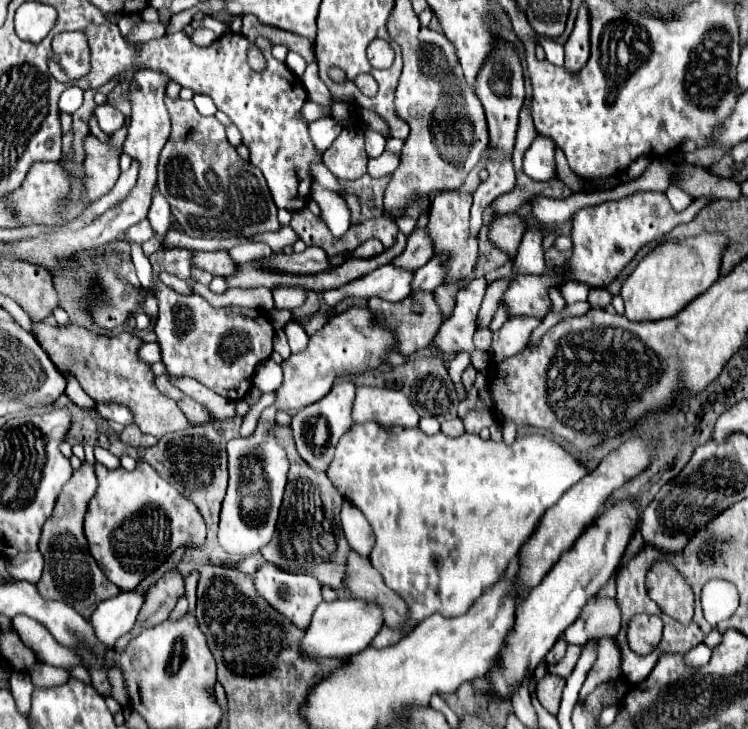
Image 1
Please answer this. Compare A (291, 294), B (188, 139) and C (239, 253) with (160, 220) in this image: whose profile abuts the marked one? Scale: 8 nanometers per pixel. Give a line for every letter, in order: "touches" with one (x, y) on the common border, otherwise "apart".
A: apart
B: touches (166, 200)
C: apart

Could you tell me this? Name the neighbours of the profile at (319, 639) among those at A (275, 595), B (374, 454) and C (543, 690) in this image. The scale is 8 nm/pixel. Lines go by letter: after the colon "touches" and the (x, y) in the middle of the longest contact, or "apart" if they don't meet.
A: touches (313, 614)
B: touches (375, 634)
C: apart

